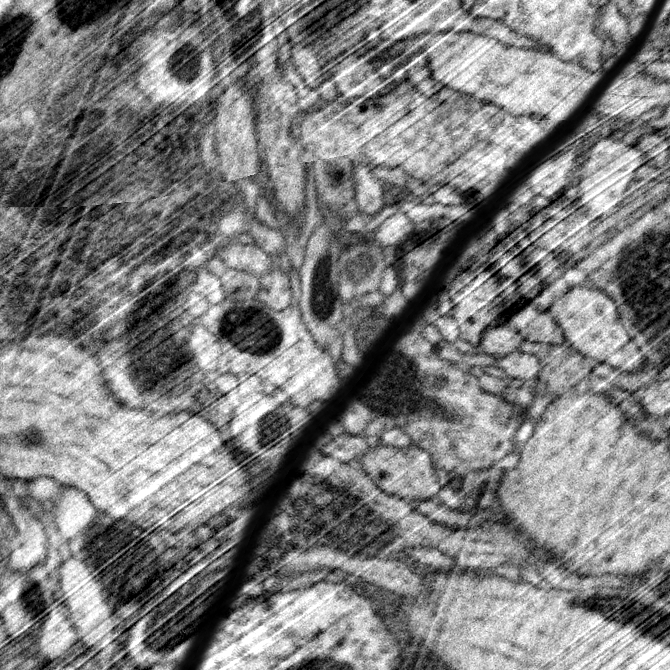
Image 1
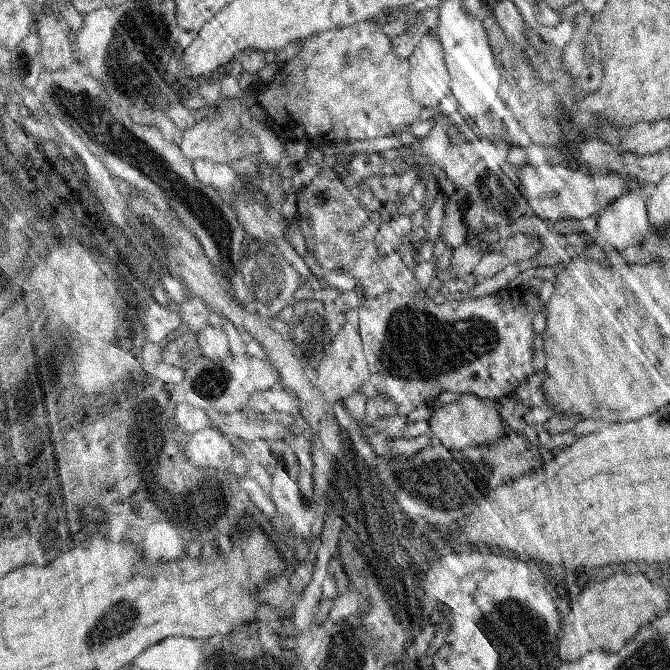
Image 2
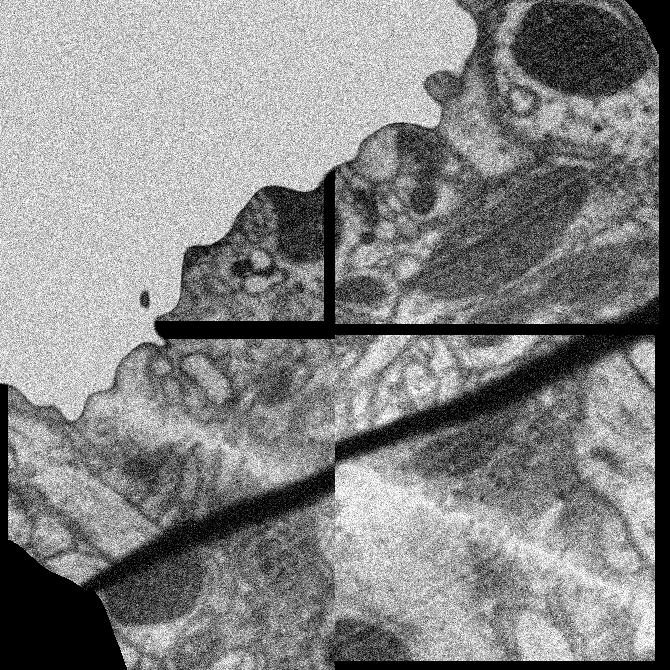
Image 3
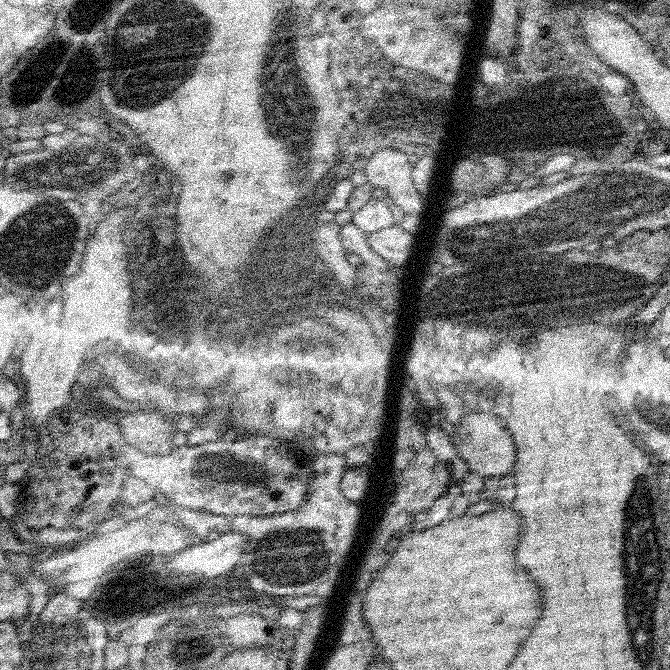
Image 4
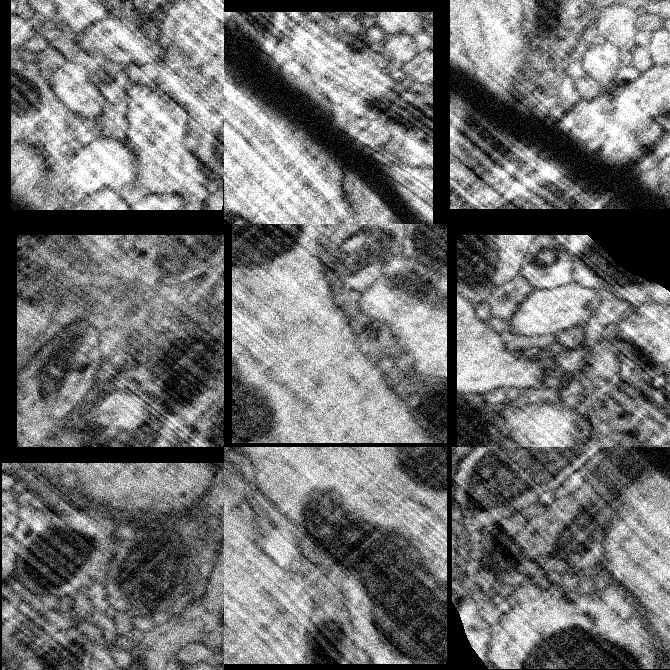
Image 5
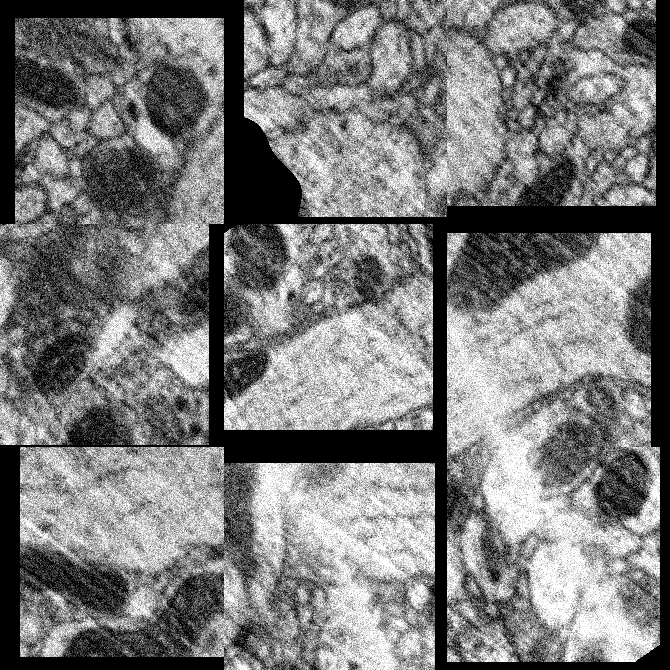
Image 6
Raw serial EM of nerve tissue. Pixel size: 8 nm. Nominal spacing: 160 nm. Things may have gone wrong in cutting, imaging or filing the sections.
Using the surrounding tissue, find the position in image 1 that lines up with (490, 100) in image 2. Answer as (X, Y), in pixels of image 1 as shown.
(599, 226)

